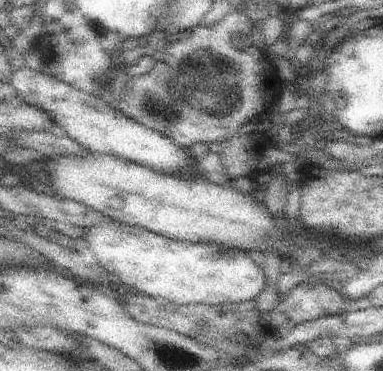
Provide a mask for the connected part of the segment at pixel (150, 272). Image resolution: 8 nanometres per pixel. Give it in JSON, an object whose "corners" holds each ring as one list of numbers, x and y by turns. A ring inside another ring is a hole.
{"corners":[[117,221,93,225,85,229,85,232,85,241,103,269,114,274,123,283,135,287,139,293,143,292,151,297,177,304,225,305,257,299,267,285,263,268,249,257,247,251,229,249,205,241,175,243,169,237,139,227,127,227]]}

